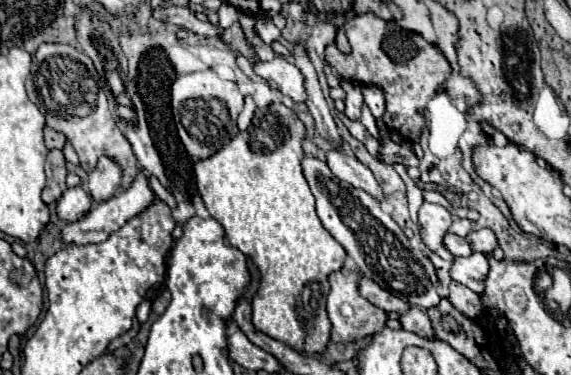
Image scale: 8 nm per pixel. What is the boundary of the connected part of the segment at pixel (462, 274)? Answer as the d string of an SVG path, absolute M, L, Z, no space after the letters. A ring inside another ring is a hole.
M471 254L467 258L455 256L451 262L451 278L465 284L473 292L483 292L483 274L487 274L487 256L485 254Z

